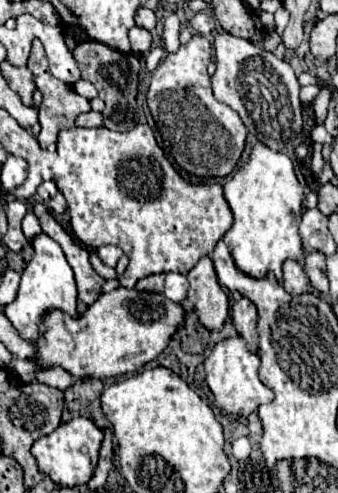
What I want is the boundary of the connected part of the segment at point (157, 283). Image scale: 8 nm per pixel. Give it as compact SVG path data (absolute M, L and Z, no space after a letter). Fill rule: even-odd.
M151 274L151 276L145 276L143 280L137 282L137 290L149 290L149 292L163 292L163 280L165 280L165 274Z

